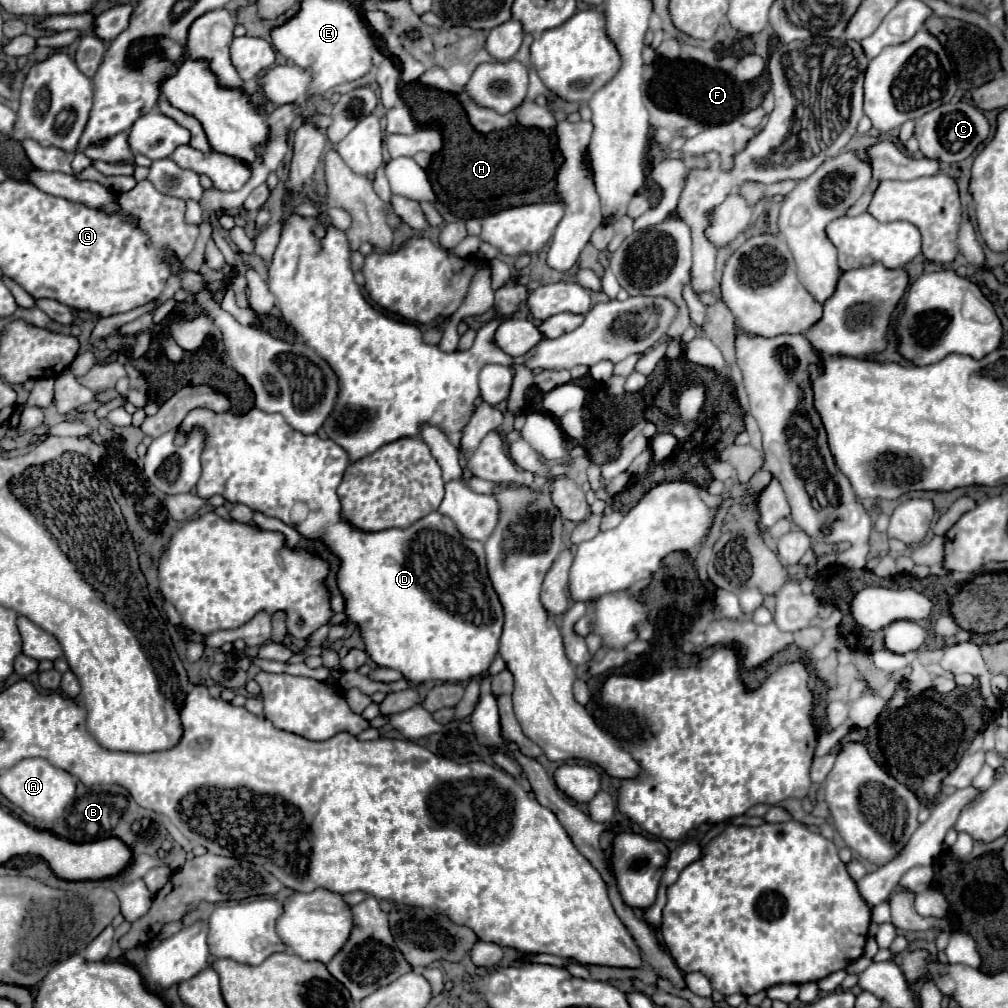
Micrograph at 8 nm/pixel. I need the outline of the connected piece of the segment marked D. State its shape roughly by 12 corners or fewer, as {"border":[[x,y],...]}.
{"border":[[192,410],[204,500],[320,538],[378,666],[488,674],[504,612],[440,512],[356,530],[348,454],[282,414]]}

